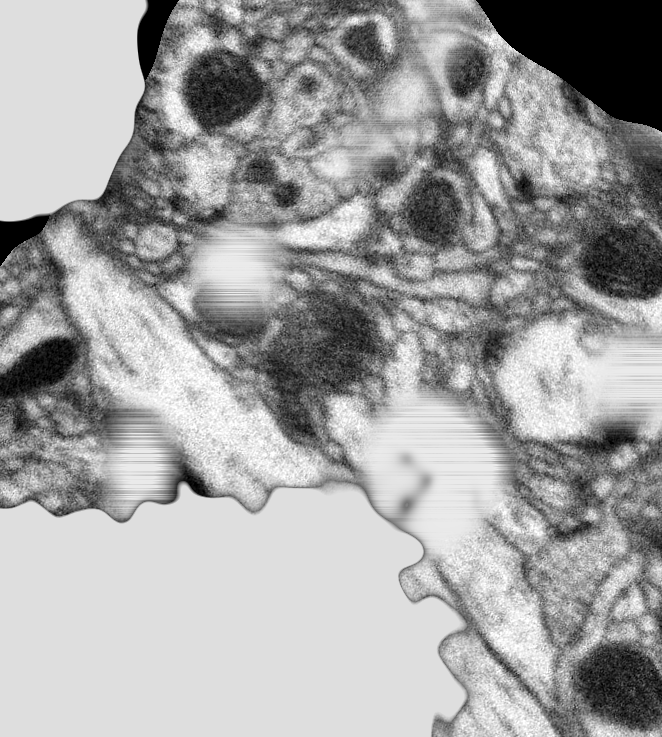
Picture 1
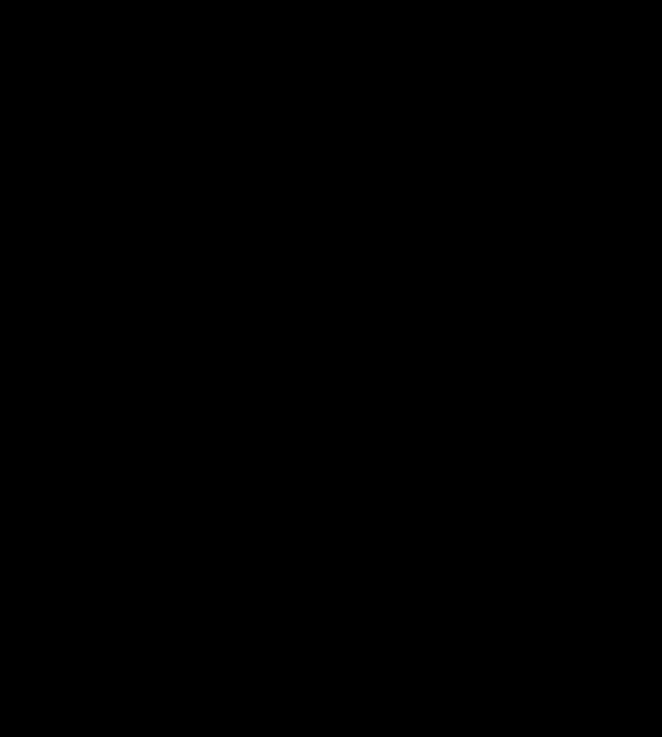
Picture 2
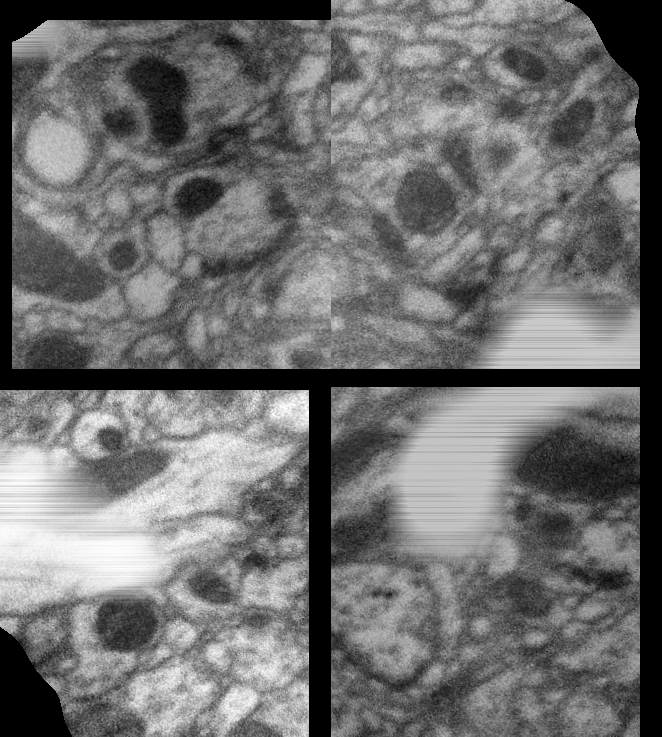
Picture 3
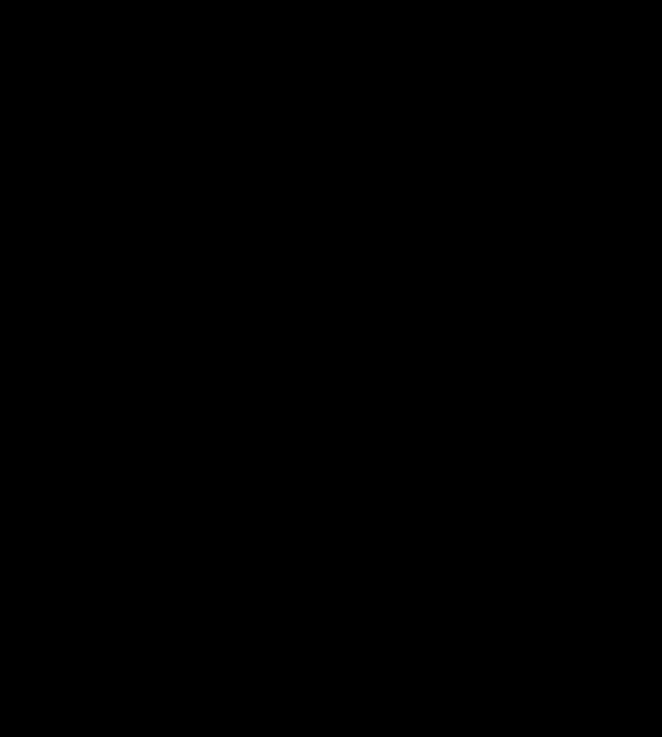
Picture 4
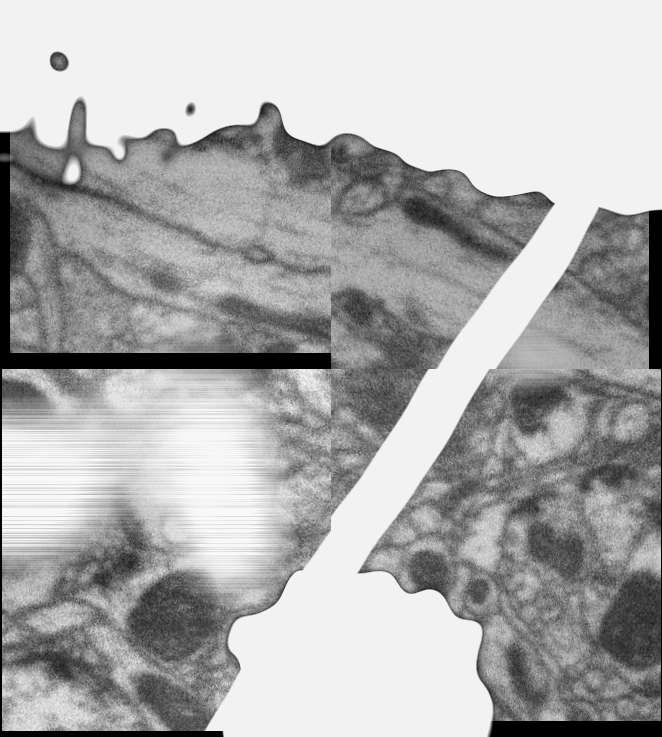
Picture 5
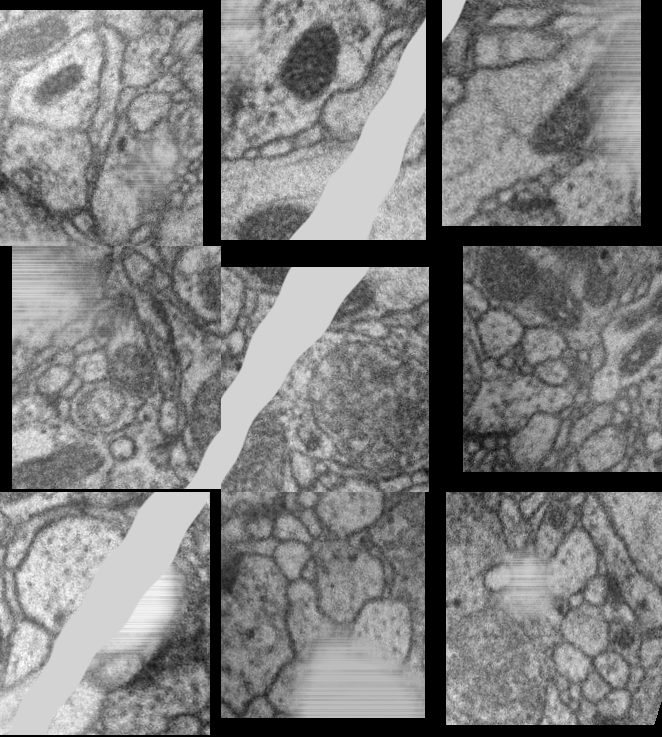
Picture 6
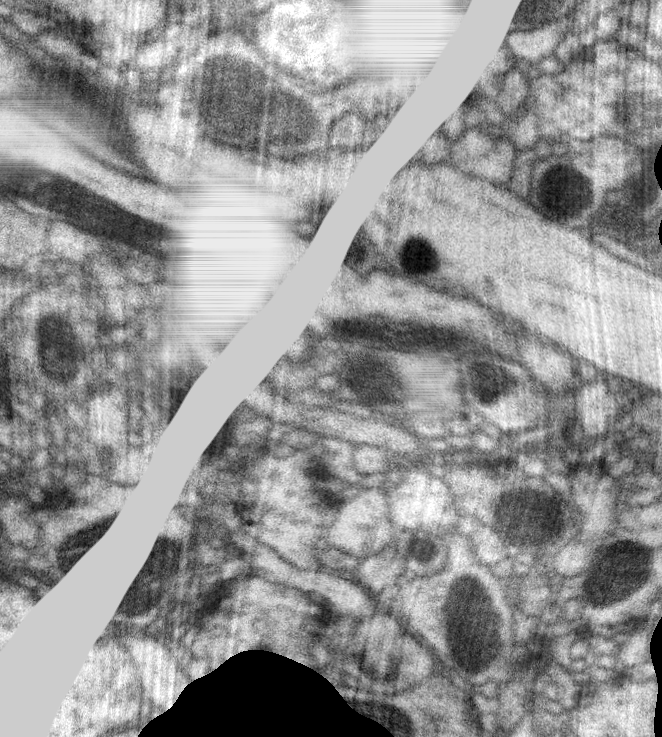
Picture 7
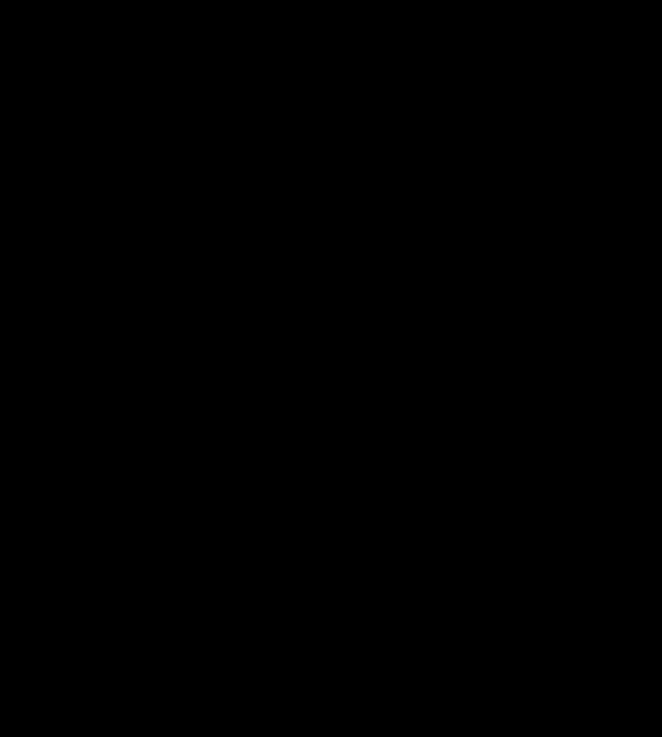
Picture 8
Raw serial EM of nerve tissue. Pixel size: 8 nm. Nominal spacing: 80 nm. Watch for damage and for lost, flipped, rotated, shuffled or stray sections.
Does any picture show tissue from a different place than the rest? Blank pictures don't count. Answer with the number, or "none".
6

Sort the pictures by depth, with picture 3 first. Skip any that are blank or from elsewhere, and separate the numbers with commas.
3, 7, 5, 1

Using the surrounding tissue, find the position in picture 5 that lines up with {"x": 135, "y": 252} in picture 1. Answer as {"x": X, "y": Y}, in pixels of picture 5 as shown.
{"x": 646, "y": 402}

